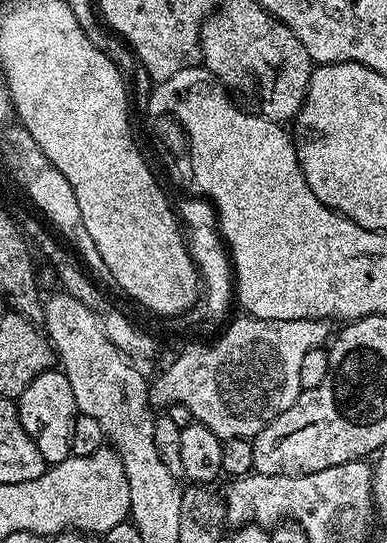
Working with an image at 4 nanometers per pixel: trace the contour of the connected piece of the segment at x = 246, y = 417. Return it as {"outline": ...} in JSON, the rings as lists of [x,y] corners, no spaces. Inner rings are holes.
{"outline":[[[249,314],[239,317],[239,320],[231,319],[213,337],[215,340],[211,344],[188,345],[179,356],[177,354],[171,359],[165,371],[149,385],[150,399],[155,405],[179,404],[187,407],[197,423],[208,426],[208,430],[212,430],[212,434],[222,440],[250,440],[258,436],[260,430],[267,428],[277,416],[284,414],[284,410],[288,410],[288,406],[292,406],[292,402],[296,402],[304,390],[300,386],[300,365],[304,354],[313,348],[323,347],[332,336],[331,325],[324,320],[261,320]]]}

